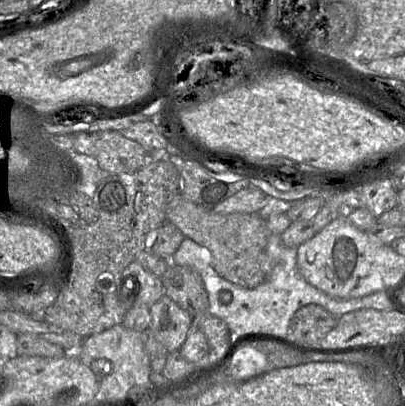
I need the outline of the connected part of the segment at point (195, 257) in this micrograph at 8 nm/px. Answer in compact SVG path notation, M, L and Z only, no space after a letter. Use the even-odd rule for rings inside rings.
M269 232L267 255L271 261L272 272L267 281L254 288L236 285L219 276L212 266L211 252L189 238L182 241L172 255L171 263L189 267L199 274L208 294L209 313L225 322L231 335L235 336L235 340L242 339L253 332L287 336L294 314L308 304L319 305L335 317L373 306L372 295L354 299L338 299L309 284L299 272L297 248L287 247L281 235Z

